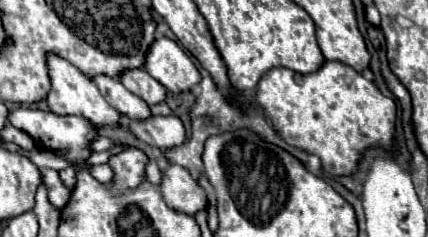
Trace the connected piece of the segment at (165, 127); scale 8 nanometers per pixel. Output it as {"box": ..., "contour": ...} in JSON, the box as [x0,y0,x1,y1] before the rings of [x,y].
{"box":[122,115,186,151],"contour":[[[122,115],[122,125],[130,127],[138,139],[146,141],[148,145],[160,147],[164,151],[180,147],[186,141],[186,129],[176,115],[150,117],[148,121],[140,121],[140,123],[134,123]]]}

